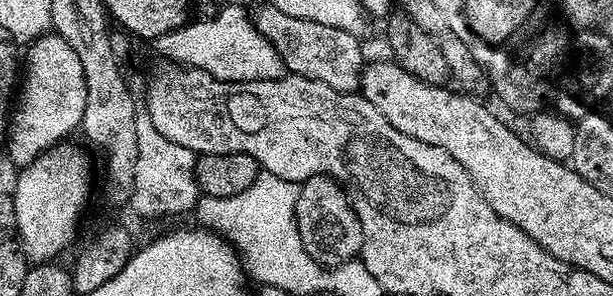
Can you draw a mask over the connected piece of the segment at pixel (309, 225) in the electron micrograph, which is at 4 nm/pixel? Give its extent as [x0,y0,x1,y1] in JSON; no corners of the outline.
[295,176,363,266]

